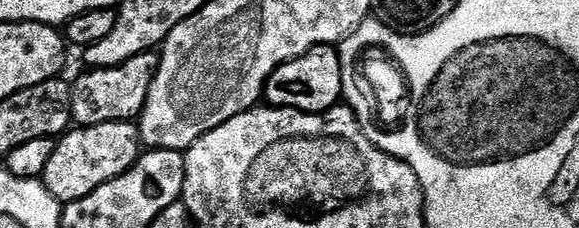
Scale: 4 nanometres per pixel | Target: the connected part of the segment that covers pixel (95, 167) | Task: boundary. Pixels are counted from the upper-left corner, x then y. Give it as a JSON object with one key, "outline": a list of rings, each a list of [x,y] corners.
{"outline":[[[133,121],[71,128],[55,141],[54,151],[52,156],[48,156],[40,181],[58,202],[79,202],[84,196],[96,192],[100,184],[128,172],[143,150],[139,127]]]}

